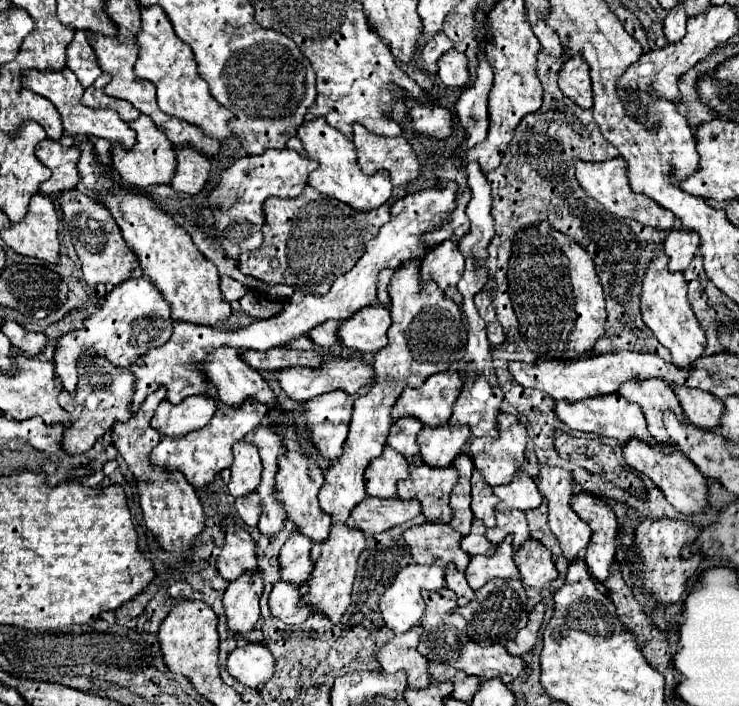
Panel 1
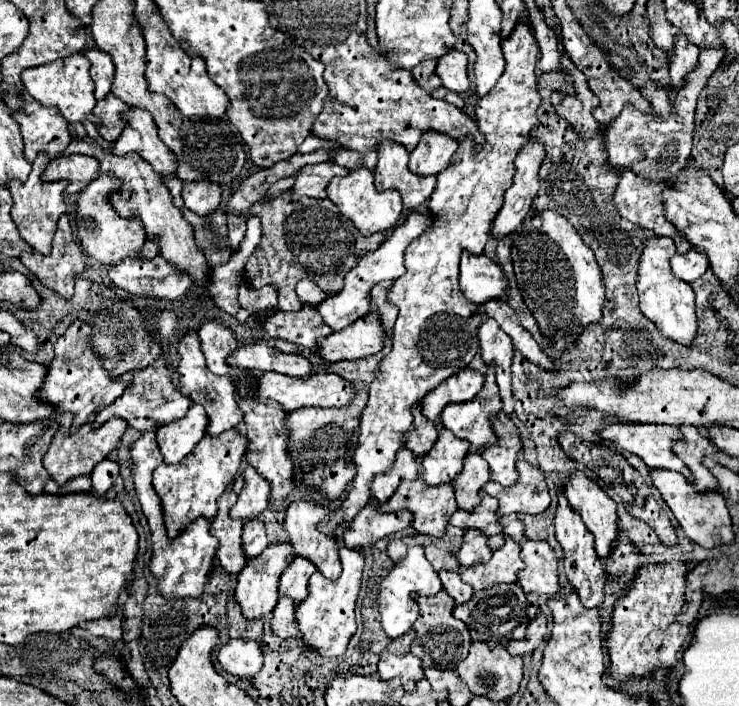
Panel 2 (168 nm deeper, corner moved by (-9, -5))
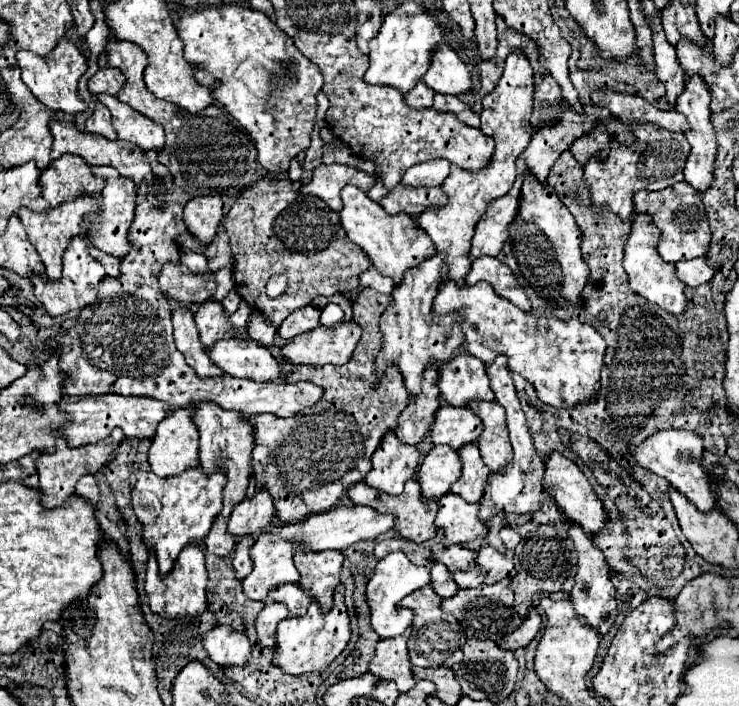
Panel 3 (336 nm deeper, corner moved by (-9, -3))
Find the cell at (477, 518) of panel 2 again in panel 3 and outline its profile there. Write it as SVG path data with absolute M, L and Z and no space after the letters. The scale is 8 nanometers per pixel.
M449 492L437 500L439 512L435 524L445 534L445 546L487 536L487 528L477 518L479 503L469 504L461 496Z

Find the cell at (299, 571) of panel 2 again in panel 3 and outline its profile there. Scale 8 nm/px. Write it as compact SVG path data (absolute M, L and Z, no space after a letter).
M281 584L273 592L269 592L271 602L281 602L287 606L291 616L303 616L311 604L311 598L299 584Z

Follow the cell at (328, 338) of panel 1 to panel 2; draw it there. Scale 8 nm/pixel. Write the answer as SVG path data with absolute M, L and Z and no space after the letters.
M303 306L297 312L277 310L263 320L263 328L271 338L287 340L303 348L315 348L323 338L327 338L333 330L329 326L315 326L315 308Z

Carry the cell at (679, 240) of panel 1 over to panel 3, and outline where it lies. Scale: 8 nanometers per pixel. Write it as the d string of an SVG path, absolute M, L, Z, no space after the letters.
M693 258L693 260L683 260L677 264L677 276L689 286L697 288L705 282L711 282L715 272L713 268L705 262L705 258Z

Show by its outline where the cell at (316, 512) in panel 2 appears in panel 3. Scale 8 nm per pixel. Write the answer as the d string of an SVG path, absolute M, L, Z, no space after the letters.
M337 550L297 552L295 564L301 572L299 586L319 604L323 612L333 608L333 592L341 578L343 554Z

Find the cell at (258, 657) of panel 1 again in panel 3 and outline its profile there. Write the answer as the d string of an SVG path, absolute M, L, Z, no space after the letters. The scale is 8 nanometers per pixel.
M219 624L205 634L203 648L219 666L239 666L245 664L251 656L251 644L247 636L225 624Z

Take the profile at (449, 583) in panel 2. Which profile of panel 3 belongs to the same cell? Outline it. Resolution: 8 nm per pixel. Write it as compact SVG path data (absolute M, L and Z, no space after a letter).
M435 562L431 566L431 588L441 598L451 598L457 592L457 584L455 584L451 572L443 564L439 564L439 562Z

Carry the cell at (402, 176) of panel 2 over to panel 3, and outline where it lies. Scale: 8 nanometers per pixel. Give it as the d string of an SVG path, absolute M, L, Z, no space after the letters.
M399 184L389 192L389 196L383 198L381 206L387 214L405 212L411 218L419 218L415 214L425 212L425 208L439 208L445 200L447 196L441 188L407 188Z

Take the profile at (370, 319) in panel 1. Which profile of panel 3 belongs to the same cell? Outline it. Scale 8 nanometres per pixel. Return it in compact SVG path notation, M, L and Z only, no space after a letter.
M349 320L333 328L319 326L313 332L305 332L287 342L281 348L281 356L291 364L325 366L325 364L345 364L351 360L353 350L361 338L361 328Z

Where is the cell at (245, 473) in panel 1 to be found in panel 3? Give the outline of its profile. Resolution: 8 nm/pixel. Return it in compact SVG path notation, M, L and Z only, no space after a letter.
M257 492L253 498L237 504L229 518L229 532L237 538L265 532L275 514L273 500L267 492Z

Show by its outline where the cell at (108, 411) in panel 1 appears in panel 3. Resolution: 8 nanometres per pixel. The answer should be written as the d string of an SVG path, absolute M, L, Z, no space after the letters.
M117 428L113 430L105 440L99 440L97 444L87 444L79 448L69 448L63 438L57 440L55 452L53 454L41 454L41 458L35 462L37 466L37 476L39 476L39 490L41 490L41 504L43 508L57 508L61 506L69 496L75 494L75 486L81 476L85 474L97 474L111 458L113 450L121 444L123 432Z

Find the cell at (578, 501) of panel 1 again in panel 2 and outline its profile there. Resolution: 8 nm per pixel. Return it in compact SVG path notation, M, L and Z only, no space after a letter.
M575 472L565 482L563 490L569 506L583 518L583 524L595 536L595 544L603 544L599 556L605 560L619 534L615 502L597 486L597 482L581 472Z

